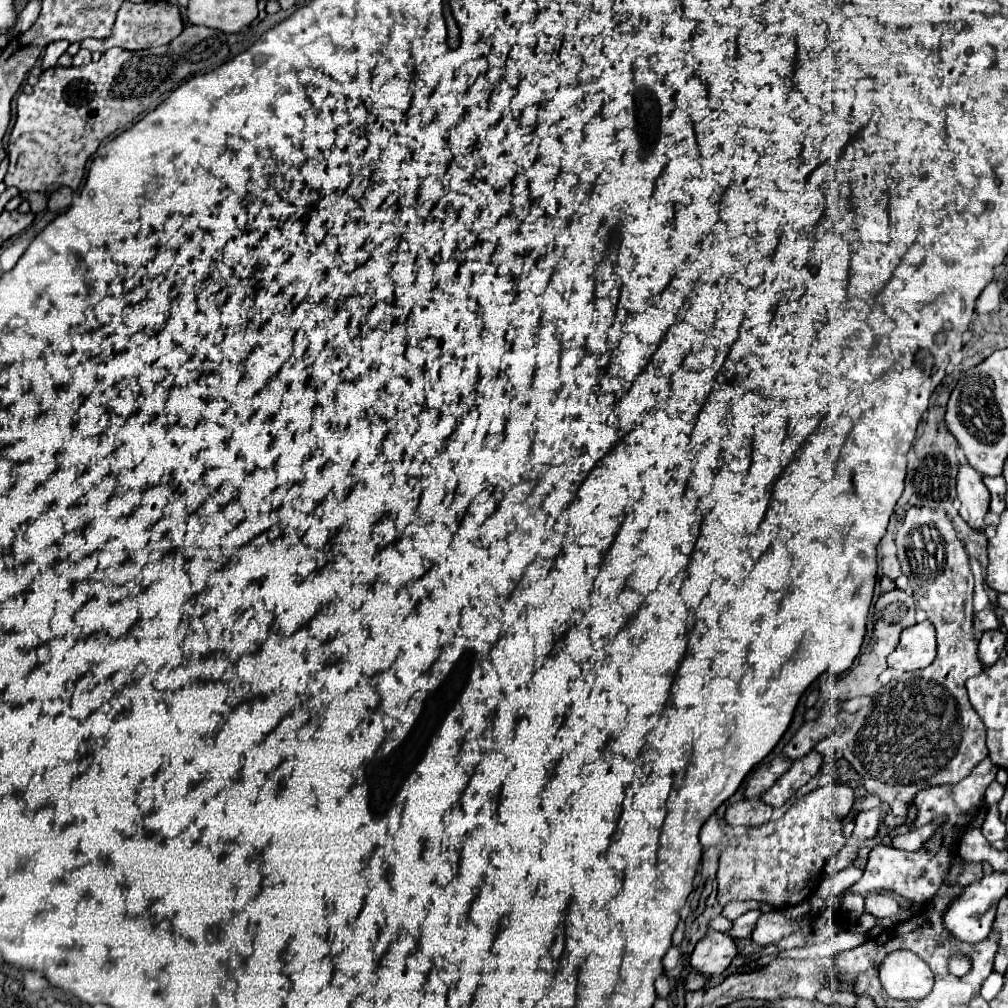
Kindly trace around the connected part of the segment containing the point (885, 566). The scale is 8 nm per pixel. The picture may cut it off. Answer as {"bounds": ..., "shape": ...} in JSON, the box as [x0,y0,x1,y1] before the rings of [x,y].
{"bounds":[882,556,902,580],"shape":[[[884,556],[882,558],[882,572],[884,572],[884,576],[896,580],[902,574],[900,564],[898,564],[898,558],[896,556]]]}

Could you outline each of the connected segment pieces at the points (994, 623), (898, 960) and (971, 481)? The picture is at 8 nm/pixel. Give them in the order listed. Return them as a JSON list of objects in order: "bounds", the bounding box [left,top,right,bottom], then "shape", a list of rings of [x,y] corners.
[{"bounds":[974,606,1000,632],"shape":[[[988,606],[988,608],[984,608],[982,612],[976,614],[976,618],[974,618],[974,628],[976,628],[978,632],[986,632],[986,630],[996,630],[996,628],[1000,628],[1000,622],[998,622],[992,606]]]},{"bounds":[880,952,934,1000],"shape":[[[892,952],[880,966],[880,982],[890,998],[916,1000],[924,998],[934,984],[934,976],[924,960],[912,952]]]},{"bounds":[958,466,990,532],"shape":[[[960,466],[958,472],[958,498],[960,498],[960,516],[966,520],[970,528],[976,532],[986,532],[988,524],[984,522],[988,514],[990,492],[982,482],[982,476],[974,472],[970,466]]]}]

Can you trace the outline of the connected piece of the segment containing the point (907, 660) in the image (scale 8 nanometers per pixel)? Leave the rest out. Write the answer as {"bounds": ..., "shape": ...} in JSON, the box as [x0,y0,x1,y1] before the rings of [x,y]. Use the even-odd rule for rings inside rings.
{"bounds":[888,620,936,670],"shape":[[[924,620],[914,624],[900,634],[898,648],[888,656],[888,666],[898,670],[918,670],[926,668],[936,656],[936,636],[934,626]]]}

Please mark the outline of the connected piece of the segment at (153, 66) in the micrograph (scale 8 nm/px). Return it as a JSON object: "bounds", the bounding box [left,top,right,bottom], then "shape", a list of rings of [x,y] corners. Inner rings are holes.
{"bounds":[4,26,228,194],"shape":[[[186,26],[182,34],[166,46],[158,46],[152,50],[138,50],[138,52],[110,48],[102,54],[98,62],[90,62],[80,68],[54,66],[54,68],[44,70],[40,74],[40,80],[34,84],[34,92],[32,94],[22,92],[18,96],[16,124],[8,140],[10,166],[4,178],[6,186],[16,186],[20,192],[34,190],[42,194],[52,194],[54,190],[62,186],[76,190],[82,182],[88,158],[96,152],[98,144],[106,136],[130,124],[130,120],[138,118],[140,114],[146,114],[152,108],[156,108],[160,100],[188,76],[198,74],[198,72],[210,72],[226,60],[228,60],[226,34],[220,34],[218,30],[212,30],[206,26]]]}

